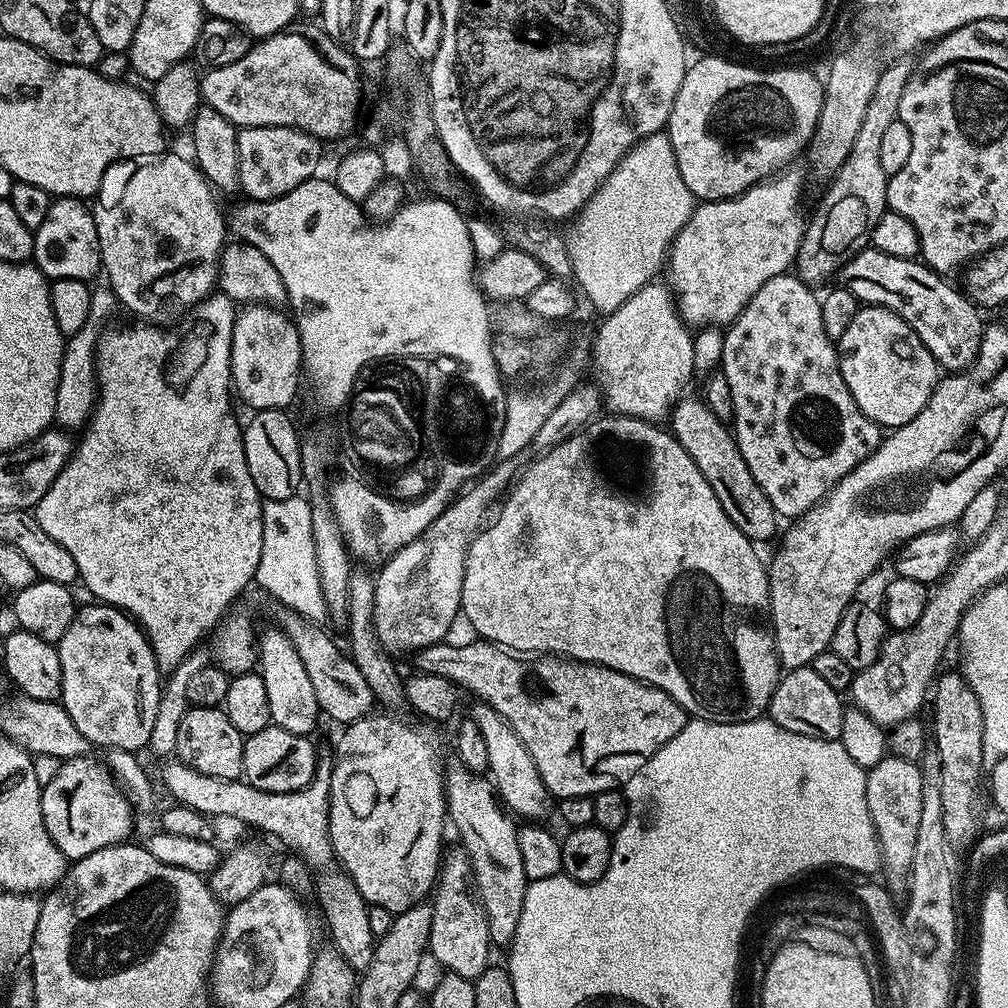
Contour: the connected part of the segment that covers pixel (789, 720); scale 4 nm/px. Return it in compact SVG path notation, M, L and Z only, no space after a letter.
M809 666L785 671L776 684L774 694L768 703L767 715L772 723L782 726L782 730L790 730L794 734L806 734L806 738L822 738L823 740L839 740L842 734L842 718L845 701L841 693L830 685Z

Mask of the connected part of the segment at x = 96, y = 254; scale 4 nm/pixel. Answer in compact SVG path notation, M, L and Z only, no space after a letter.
M74 196L53 199L42 226L34 229L34 250L32 260L45 276L52 280L78 278L91 281L95 272L101 271L98 230L89 205Z

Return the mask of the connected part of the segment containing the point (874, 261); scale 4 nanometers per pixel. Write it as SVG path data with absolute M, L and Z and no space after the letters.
M871 246L863 248L853 260L847 260L838 280L849 288L861 305L888 308L918 334L937 365L949 373L965 371L976 361L986 327L981 309L959 287L947 284L941 273L933 272L919 259L894 258Z

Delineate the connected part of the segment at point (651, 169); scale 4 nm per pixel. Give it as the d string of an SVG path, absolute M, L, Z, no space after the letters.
M656 132L646 139L638 141L619 162L616 169L600 184L594 195L588 199L575 216L566 231L566 243L570 262L572 263L571 279L575 287L600 311L607 314L618 310L642 286L653 283L656 271L663 269L666 257L674 238L686 226L692 216L694 197L690 186L682 182L678 174L678 158L674 158L674 146L663 132Z

